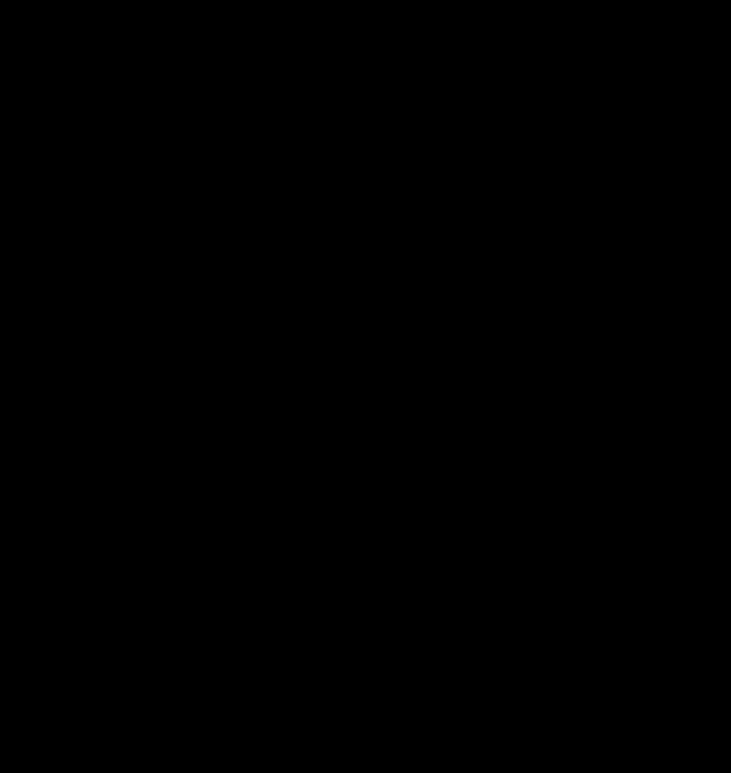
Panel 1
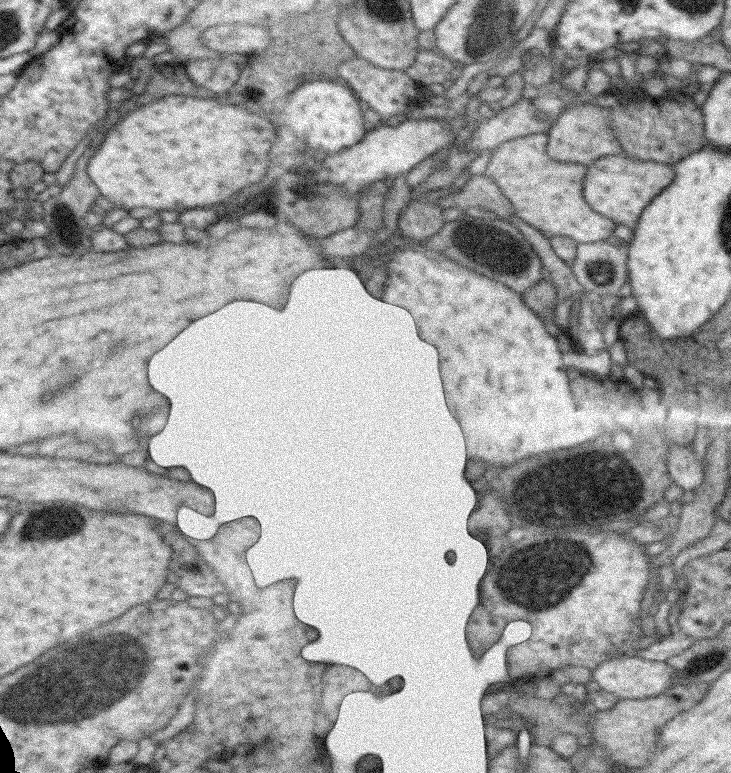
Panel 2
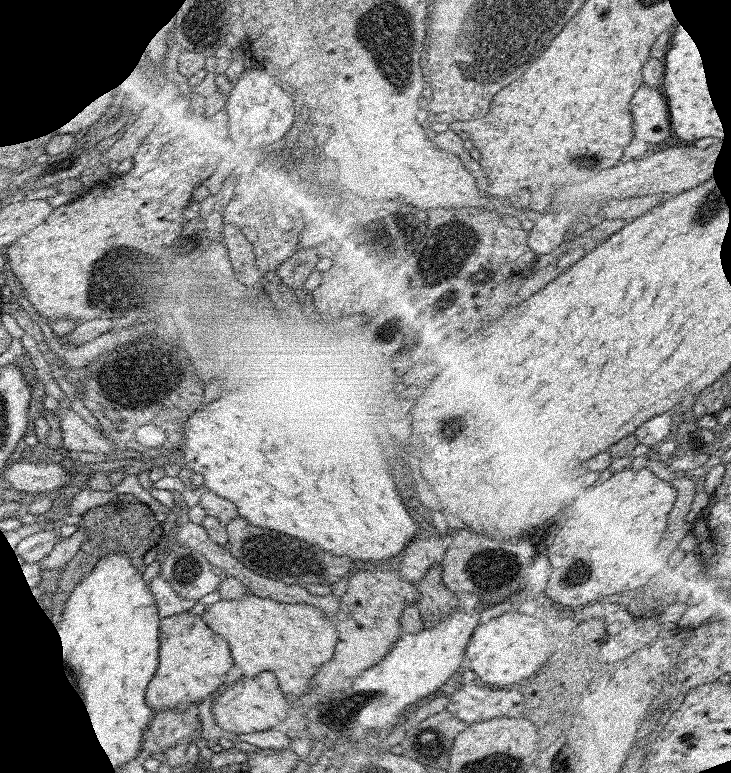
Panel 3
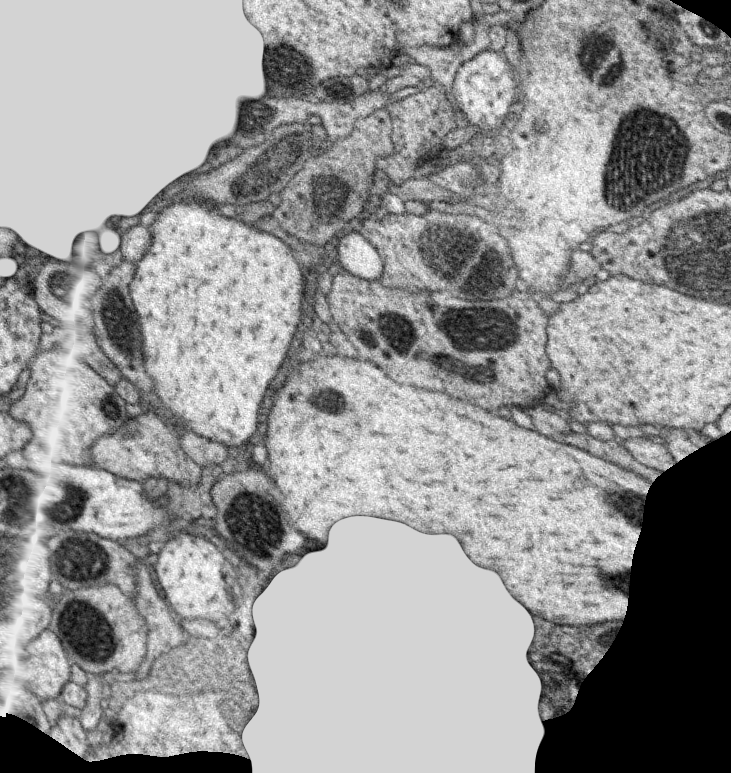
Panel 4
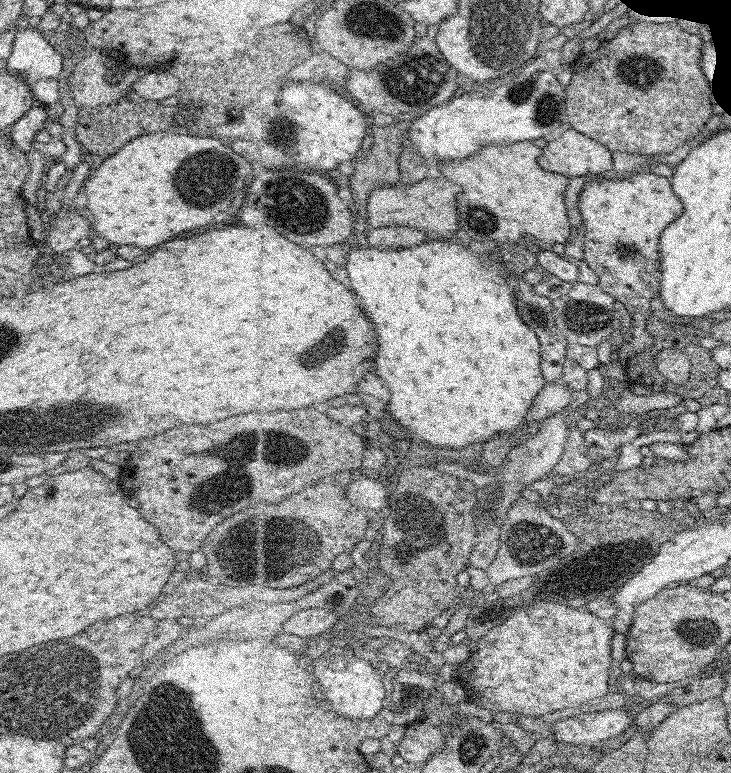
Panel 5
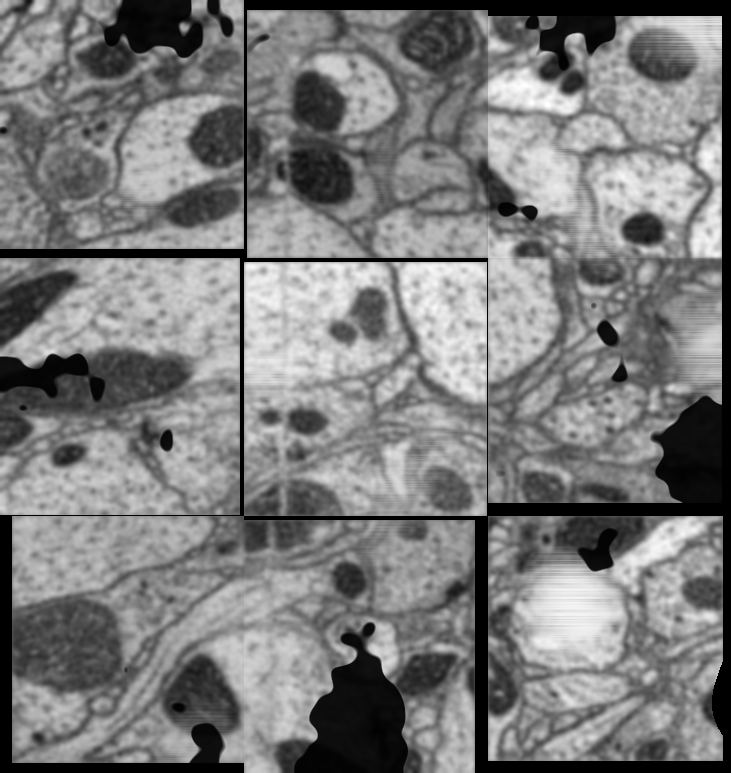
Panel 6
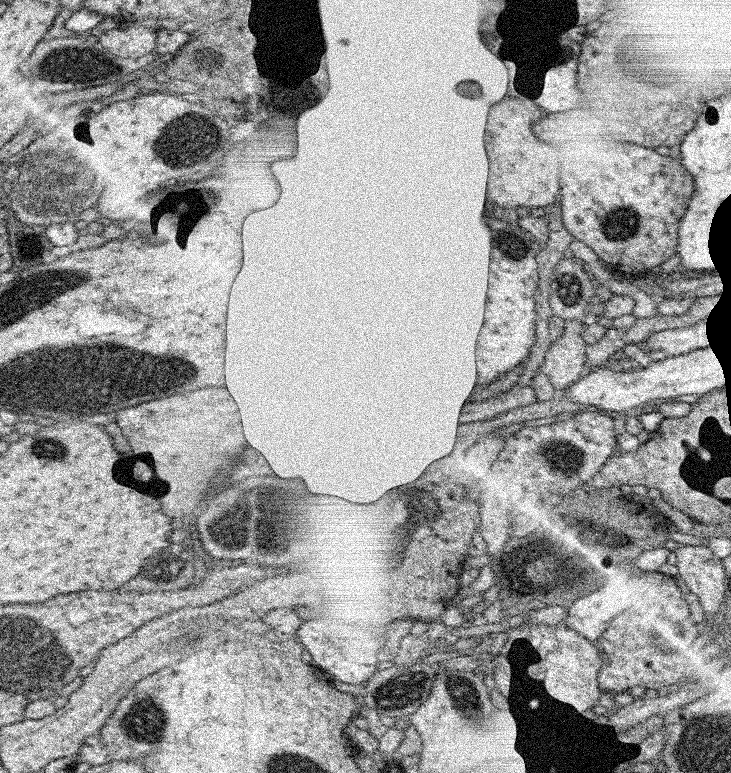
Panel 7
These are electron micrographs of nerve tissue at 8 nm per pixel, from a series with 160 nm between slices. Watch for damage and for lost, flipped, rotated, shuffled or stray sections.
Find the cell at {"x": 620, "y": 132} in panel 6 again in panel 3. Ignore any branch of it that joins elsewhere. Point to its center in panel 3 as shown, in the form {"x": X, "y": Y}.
{"x": 244, "y": 707}

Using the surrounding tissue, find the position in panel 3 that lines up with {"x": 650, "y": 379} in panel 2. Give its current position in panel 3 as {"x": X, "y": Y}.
{"x": 125, "y": 494}

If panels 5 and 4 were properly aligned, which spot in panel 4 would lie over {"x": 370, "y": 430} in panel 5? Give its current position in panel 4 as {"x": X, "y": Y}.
{"x": 313, "y": 301}

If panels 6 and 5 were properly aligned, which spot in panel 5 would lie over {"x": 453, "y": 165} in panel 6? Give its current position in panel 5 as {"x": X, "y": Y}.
{"x": 426, "y": 189}

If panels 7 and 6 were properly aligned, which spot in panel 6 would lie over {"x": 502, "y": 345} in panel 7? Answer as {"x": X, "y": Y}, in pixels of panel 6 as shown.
{"x": 534, "y": 322}

